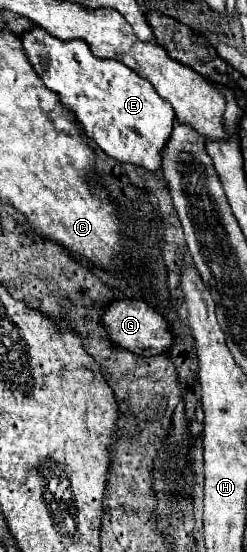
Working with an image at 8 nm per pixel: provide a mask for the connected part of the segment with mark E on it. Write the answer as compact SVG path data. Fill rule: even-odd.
M33 26L25 30L21 34L21 42L37 74L41 74L45 86L57 92L61 96L61 102L75 112L85 134L91 140L95 140L99 148L103 148L111 158L119 162L131 162L151 172L161 166L161 154L173 130L175 112L169 102L159 98L155 88L149 84L149 80L141 78L139 74L135 74L131 68L127 68L119 60L99 60L97 56L93 56L93 52L89 50L89 44L85 44L83 40L69 40L69 42L57 40L51 34L47 34L47 30L43 30L41 26Z

